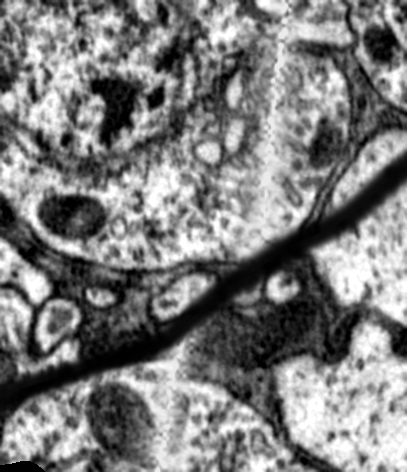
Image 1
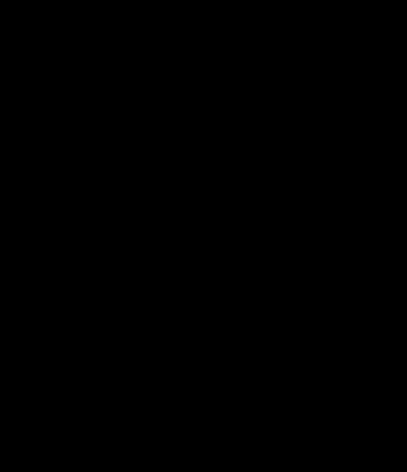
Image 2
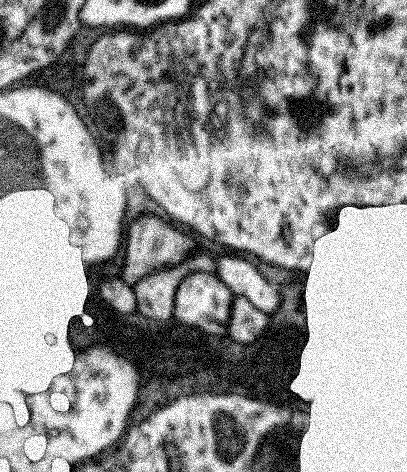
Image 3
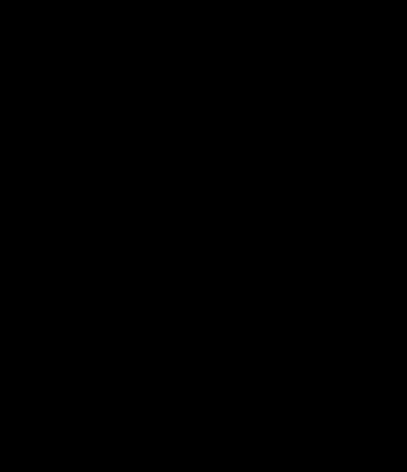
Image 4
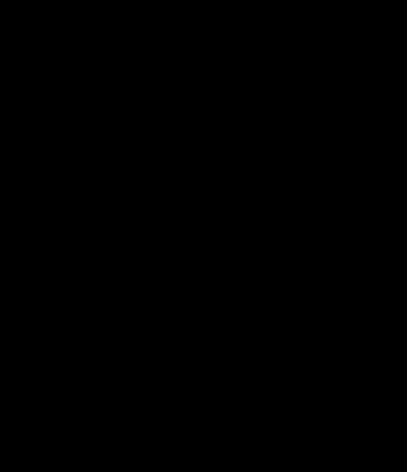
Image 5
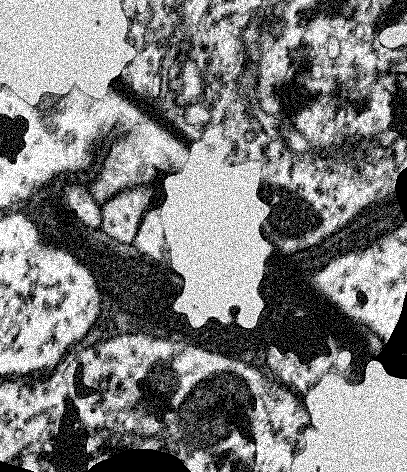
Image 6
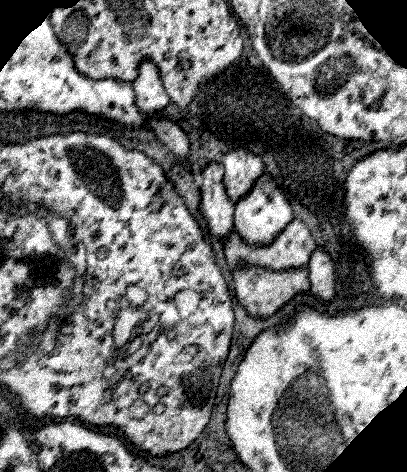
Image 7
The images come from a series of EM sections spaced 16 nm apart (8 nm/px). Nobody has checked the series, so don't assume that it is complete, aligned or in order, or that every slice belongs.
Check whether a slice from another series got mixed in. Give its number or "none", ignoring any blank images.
none

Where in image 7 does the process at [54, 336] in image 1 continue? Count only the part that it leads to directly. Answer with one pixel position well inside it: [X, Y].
[151, 98]

